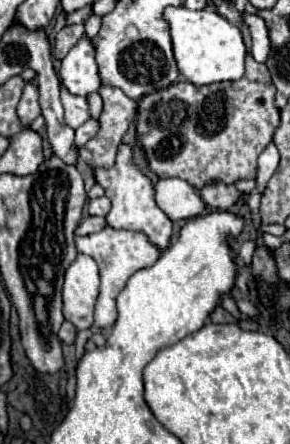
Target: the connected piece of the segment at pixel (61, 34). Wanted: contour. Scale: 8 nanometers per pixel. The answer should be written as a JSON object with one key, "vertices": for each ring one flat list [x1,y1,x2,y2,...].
{"vertices":[[75,26,75,28,63,28,57,32,55,36,55,44,53,44,53,54,61,60,67,56,67,52,79,42,79,38,83,36,83,28]]}

